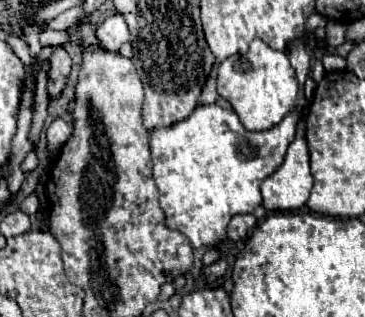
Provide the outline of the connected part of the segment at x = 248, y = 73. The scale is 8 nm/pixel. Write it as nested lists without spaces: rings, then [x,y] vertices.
[[[253,40],[247,54],[229,56],[219,64],[217,92],[231,102],[247,130],[269,130],[295,108],[297,78],[283,52],[269,48],[263,40]]]

